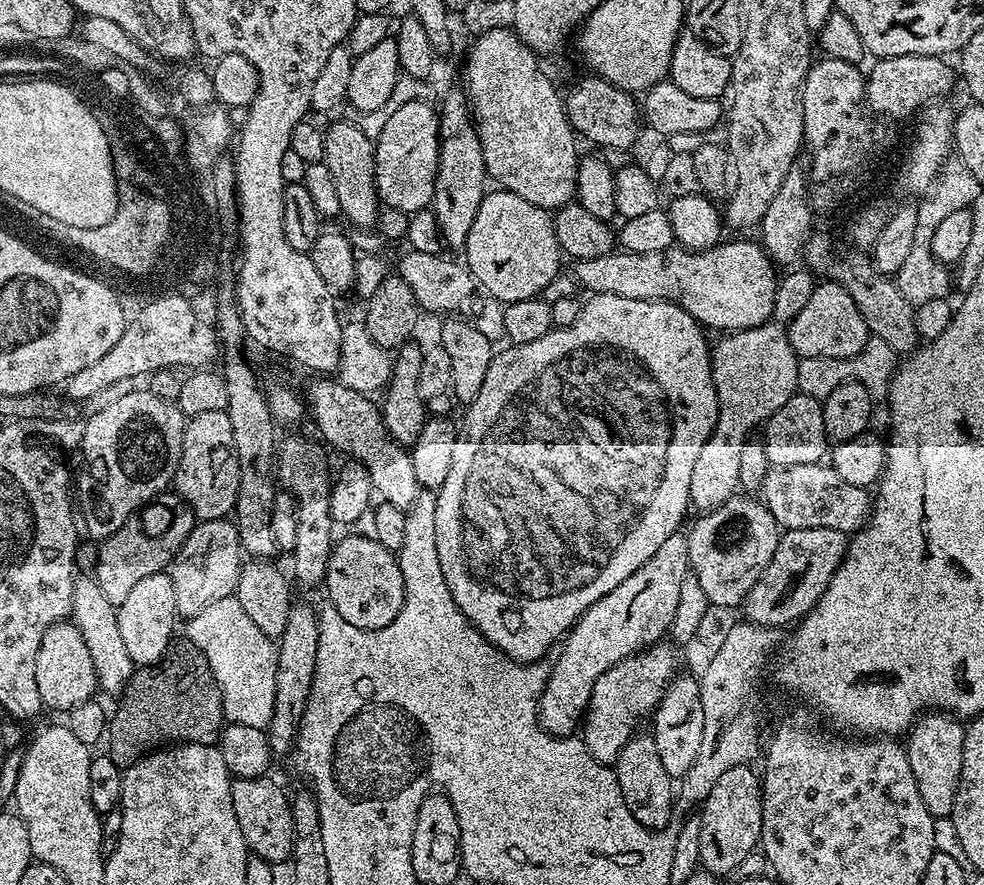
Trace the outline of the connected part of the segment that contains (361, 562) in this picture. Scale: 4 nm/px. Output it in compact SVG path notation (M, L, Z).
M371 535L344 536L341 540L339 537L333 543L332 553L326 566L324 588L326 593L328 592L327 603L331 608L338 610L338 614L342 614L342 618L346 618L346 622L350 622L350 626L358 626L366 632L390 626L390 622L394 622L398 618L398 610L402 610L404 601L404 579L397 553L382 546Z

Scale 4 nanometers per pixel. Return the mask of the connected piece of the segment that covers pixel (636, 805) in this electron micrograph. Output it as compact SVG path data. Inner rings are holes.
M633 734L620 756L614 761L614 771L618 778L618 786L622 786L622 798L626 807L642 826L653 830L664 830L669 827L668 819L674 810L674 778L666 774L666 766L662 766L662 758L658 758L658 746L651 735Z

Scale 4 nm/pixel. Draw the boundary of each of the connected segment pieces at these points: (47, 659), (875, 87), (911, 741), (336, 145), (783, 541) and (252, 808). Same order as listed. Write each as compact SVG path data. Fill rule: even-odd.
M58 620L51 624L46 634L42 634L42 642L38 646L38 659L34 661L34 678L38 681L41 705L45 709L53 708L60 714L67 714L74 706L97 695L93 661L75 624L68 620Z
M902 54L885 56L875 61L876 65L866 76L866 104L869 109L881 112L884 116L893 116L900 120L903 116L912 116L929 107L933 102L940 102L944 95L958 84L958 72L948 65L942 56L926 54Z
M932 710L921 715L907 733L906 751L910 770L914 770L914 782L918 782L918 794L933 818L951 817L956 801L956 791L962 774L962 746L965 725L955 715L943 710Z
M344 120L329 123L324 132L323 164L334 177L338 193L340 216L348 219L357 229L371 229L382 207L380 195L376 193L376 145L355 122Z
M814 527L805 530L785 529L780 535L774 558L771 559L759 582L751 588L742 606L745 619L756 625L776 629L784 628L786 624L793 625L796 621L803 619L803 616L820 600L826 586L829 585L830 578L844 560L848 551L848 541L847 533L832 530L830 527Z
M271 775L233 779L232 801L249 853L262 858L268 864L279 866L283 860L285 863L291 857L292 843L296 841L296 824L292 821L289 793L284 793L272 779Z

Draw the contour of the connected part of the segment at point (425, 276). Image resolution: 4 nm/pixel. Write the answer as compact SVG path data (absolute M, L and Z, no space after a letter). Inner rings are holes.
M405 251L401 258L396 274L411 288L416 301L423 311L444 312L446 316L457 316L471 322L476 330L486 335L493 342L502 340L505 330L503 303L494 299L477 285L467 263L459 259L450 260L442 254L426 254L422 251Z

